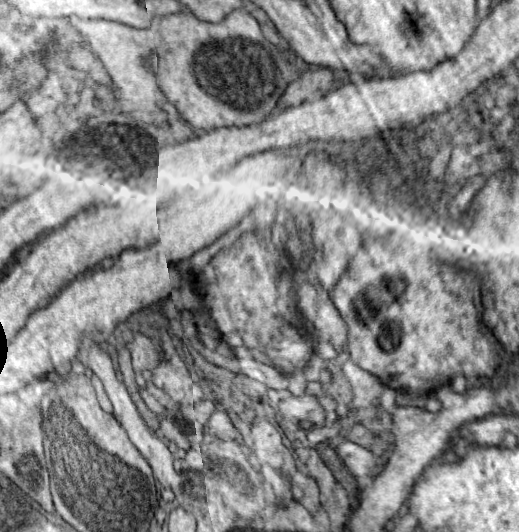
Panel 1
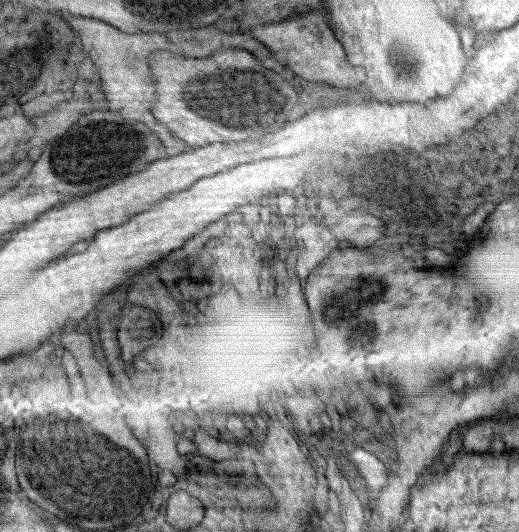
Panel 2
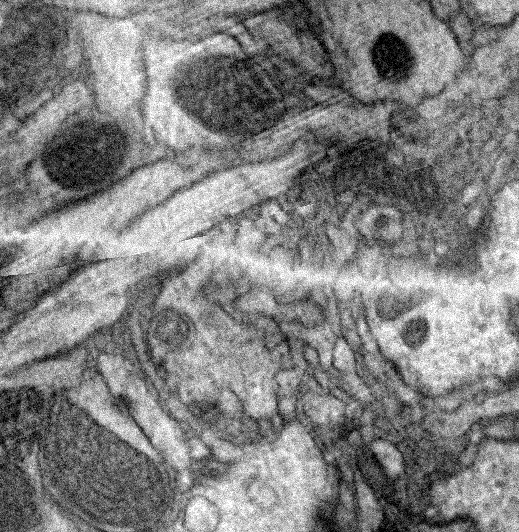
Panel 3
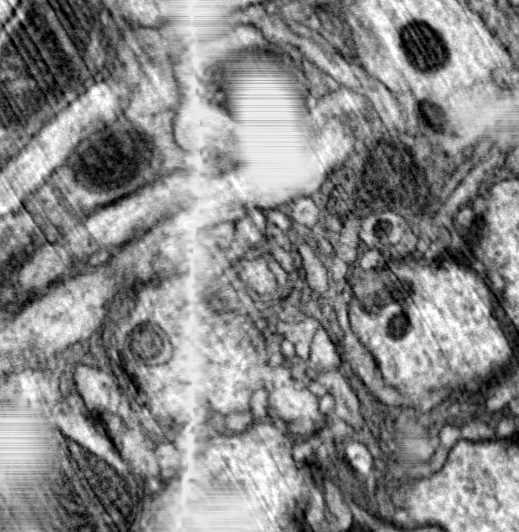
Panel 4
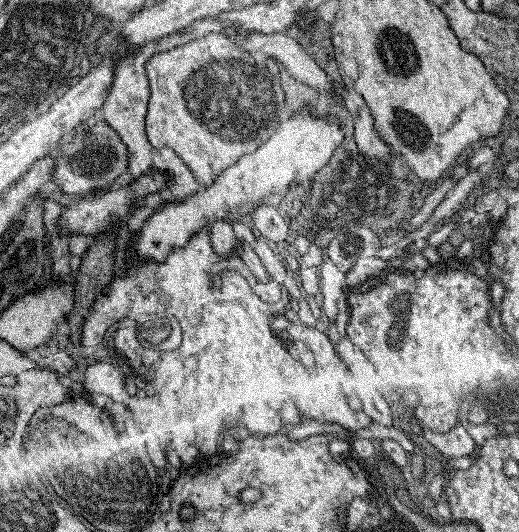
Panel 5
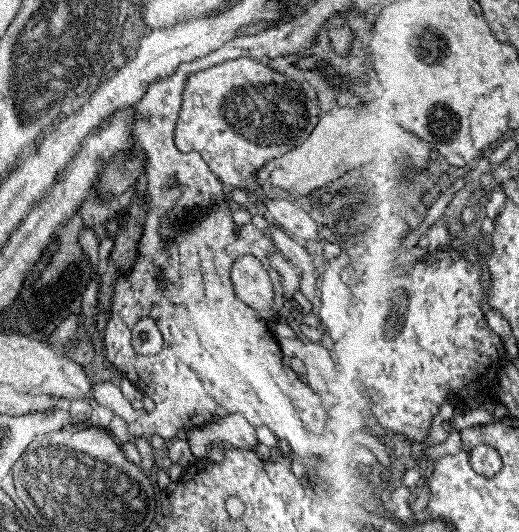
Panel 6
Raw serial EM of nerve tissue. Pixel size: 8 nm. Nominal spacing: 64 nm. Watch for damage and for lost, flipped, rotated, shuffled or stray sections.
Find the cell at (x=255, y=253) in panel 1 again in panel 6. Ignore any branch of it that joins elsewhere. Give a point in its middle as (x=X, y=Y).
(x=252, y=283)

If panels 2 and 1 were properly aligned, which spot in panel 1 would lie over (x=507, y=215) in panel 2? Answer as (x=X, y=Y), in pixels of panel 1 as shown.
(x=495, y=192)

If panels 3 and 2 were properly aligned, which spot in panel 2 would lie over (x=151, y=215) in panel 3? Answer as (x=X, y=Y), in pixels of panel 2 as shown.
(x=174, y=198)

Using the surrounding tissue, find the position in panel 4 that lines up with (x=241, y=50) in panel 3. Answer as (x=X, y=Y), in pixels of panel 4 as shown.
(x=263, y=36)

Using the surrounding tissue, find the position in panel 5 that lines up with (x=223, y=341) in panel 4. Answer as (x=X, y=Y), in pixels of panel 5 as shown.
(x=237, y=343)

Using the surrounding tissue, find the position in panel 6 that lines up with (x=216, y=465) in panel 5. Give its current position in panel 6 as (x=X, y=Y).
(x=210, y=471)

